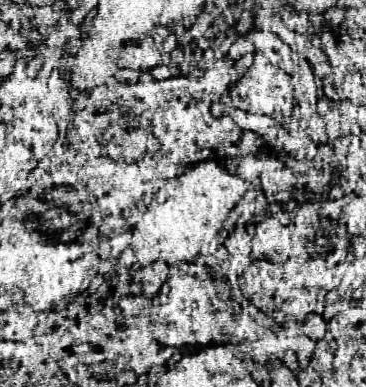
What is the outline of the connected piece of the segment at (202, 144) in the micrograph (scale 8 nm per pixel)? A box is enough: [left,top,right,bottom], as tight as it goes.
[61,36,255,238]

